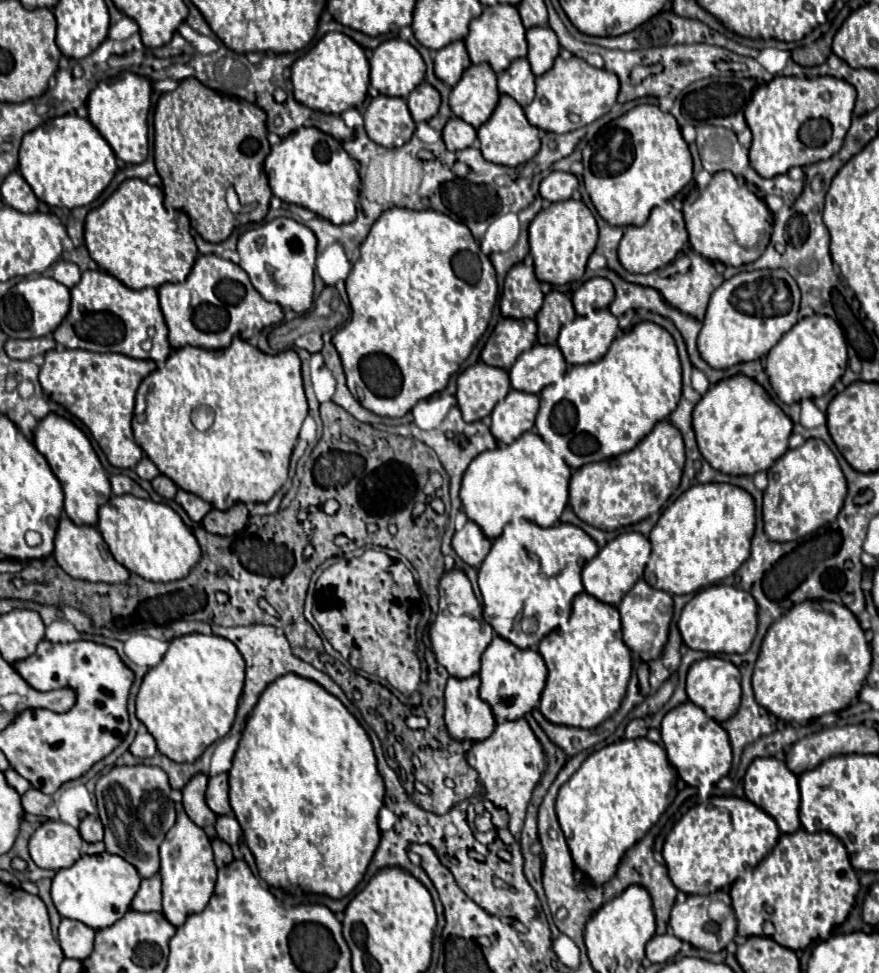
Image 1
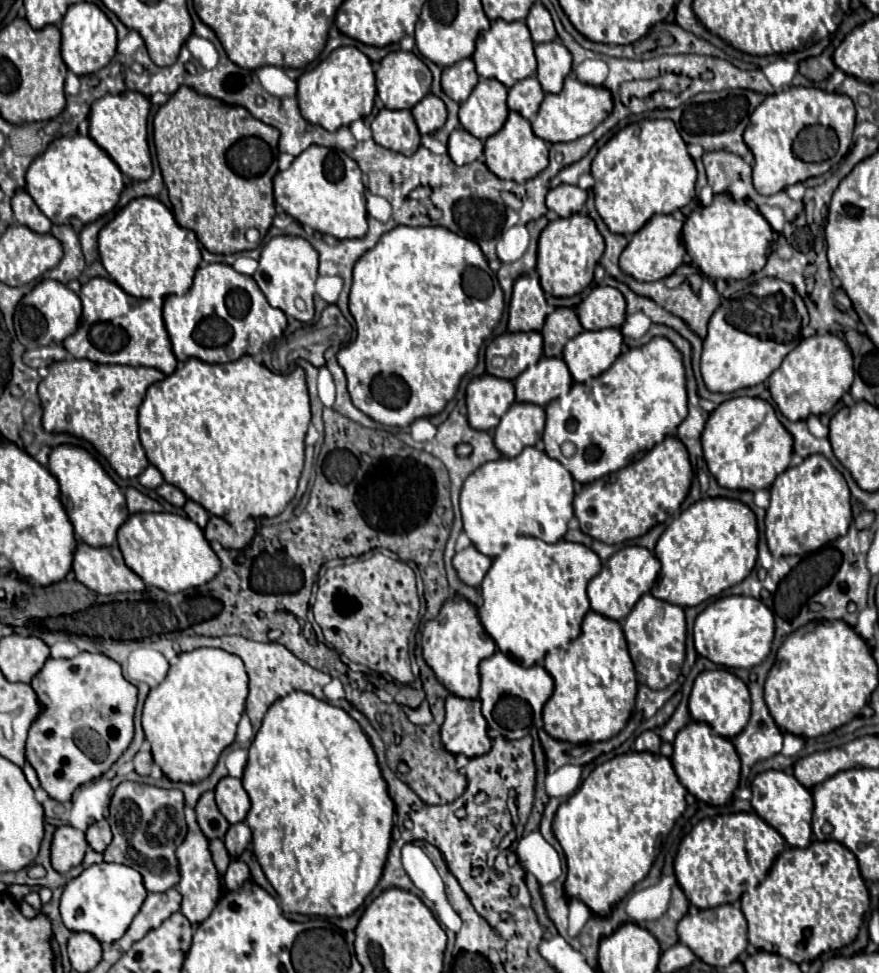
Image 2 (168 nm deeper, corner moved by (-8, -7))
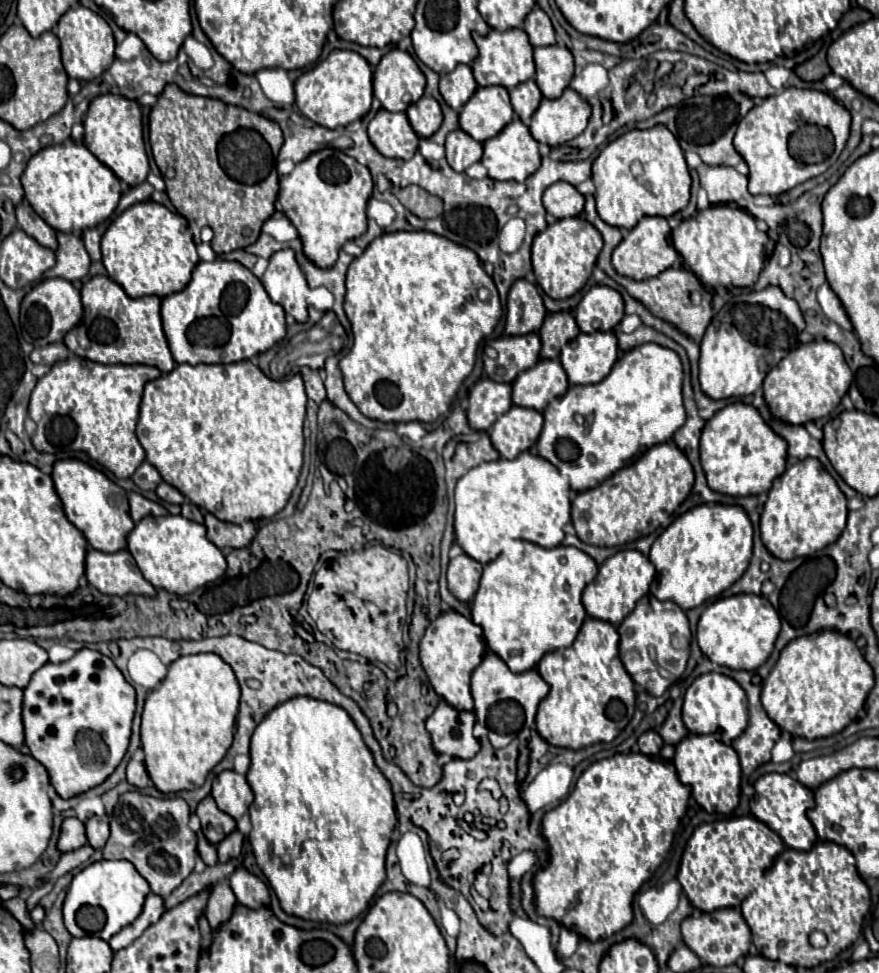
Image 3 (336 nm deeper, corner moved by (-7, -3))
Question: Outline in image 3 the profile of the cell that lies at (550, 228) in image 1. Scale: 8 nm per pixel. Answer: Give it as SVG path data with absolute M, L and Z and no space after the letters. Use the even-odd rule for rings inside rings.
M566 217L548 225L546 231L534 237L532 267L538 285L552 299L568 299L578 293L592 275L596 257L602 249L602 235L584 217Z

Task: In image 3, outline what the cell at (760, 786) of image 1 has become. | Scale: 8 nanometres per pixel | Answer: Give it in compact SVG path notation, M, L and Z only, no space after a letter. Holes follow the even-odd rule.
M768 773L762 775L756 783L754 783L754 797L750 801L750 809L752 815L766 823L772 831L776 831L782 841L796 851L810 851L812 845L818 841L814 825L808 819L808 809L814 807L814 793L808 787L802 787L796 779L792 779L790 775L782 775L782 773Z

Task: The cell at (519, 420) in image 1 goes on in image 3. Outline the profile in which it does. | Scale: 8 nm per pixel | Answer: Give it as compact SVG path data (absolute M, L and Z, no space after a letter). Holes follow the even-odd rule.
M512 407L492 425L490 439L504 459L516 459L528 451L542 431L542 413L526 407Z

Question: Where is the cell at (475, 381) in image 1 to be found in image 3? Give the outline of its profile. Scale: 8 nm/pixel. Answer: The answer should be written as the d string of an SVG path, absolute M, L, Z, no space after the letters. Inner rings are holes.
M488 377L480 379L470 391L468 423L476 431L488 431L492 423L512 407L512 385L496 383Z

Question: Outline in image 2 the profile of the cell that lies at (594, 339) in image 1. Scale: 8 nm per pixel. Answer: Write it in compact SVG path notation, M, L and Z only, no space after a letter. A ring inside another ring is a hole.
M617 327L583 331L567 341L563 359L575 381L587 381L607 371L623 349L623 335Z

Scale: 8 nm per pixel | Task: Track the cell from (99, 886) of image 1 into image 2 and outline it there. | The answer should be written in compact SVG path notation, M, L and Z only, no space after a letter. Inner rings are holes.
M97 863L71 879L61 895L61 917L69 931L87 931L101 943L119 941L147 897L141 875L119 863Z

